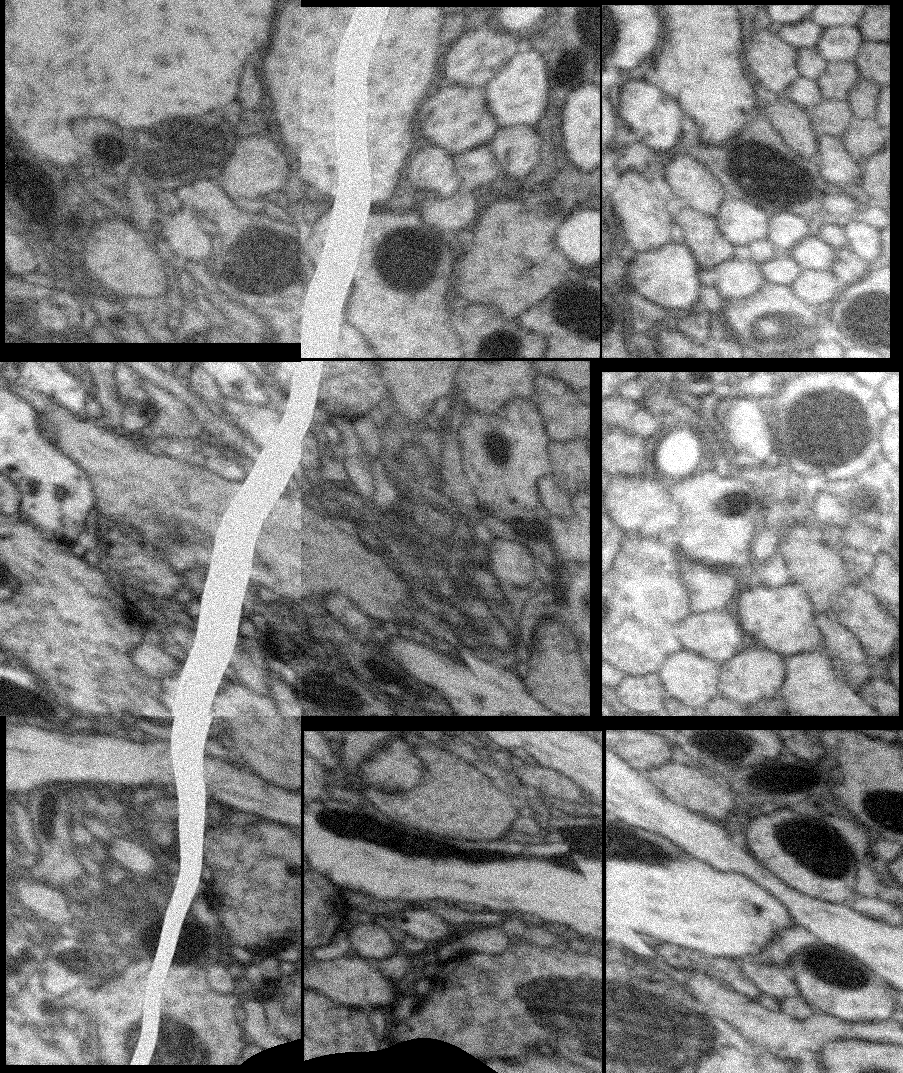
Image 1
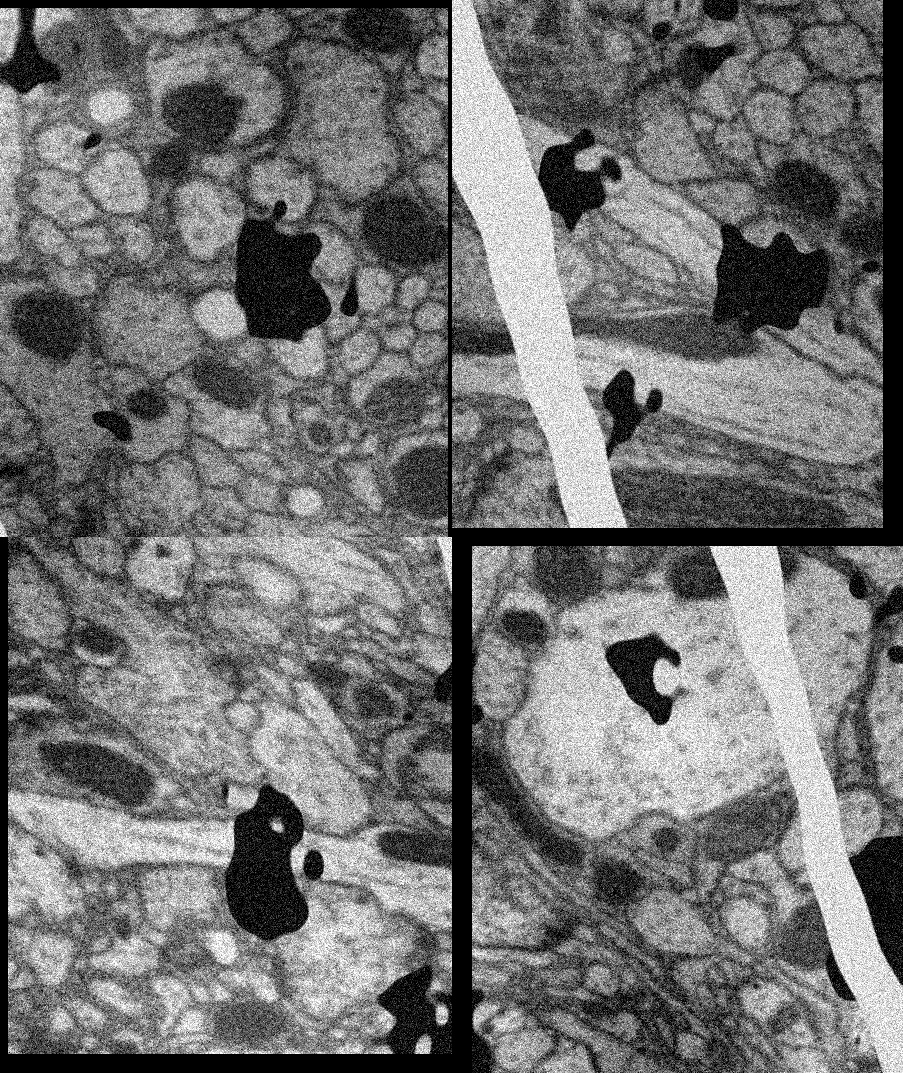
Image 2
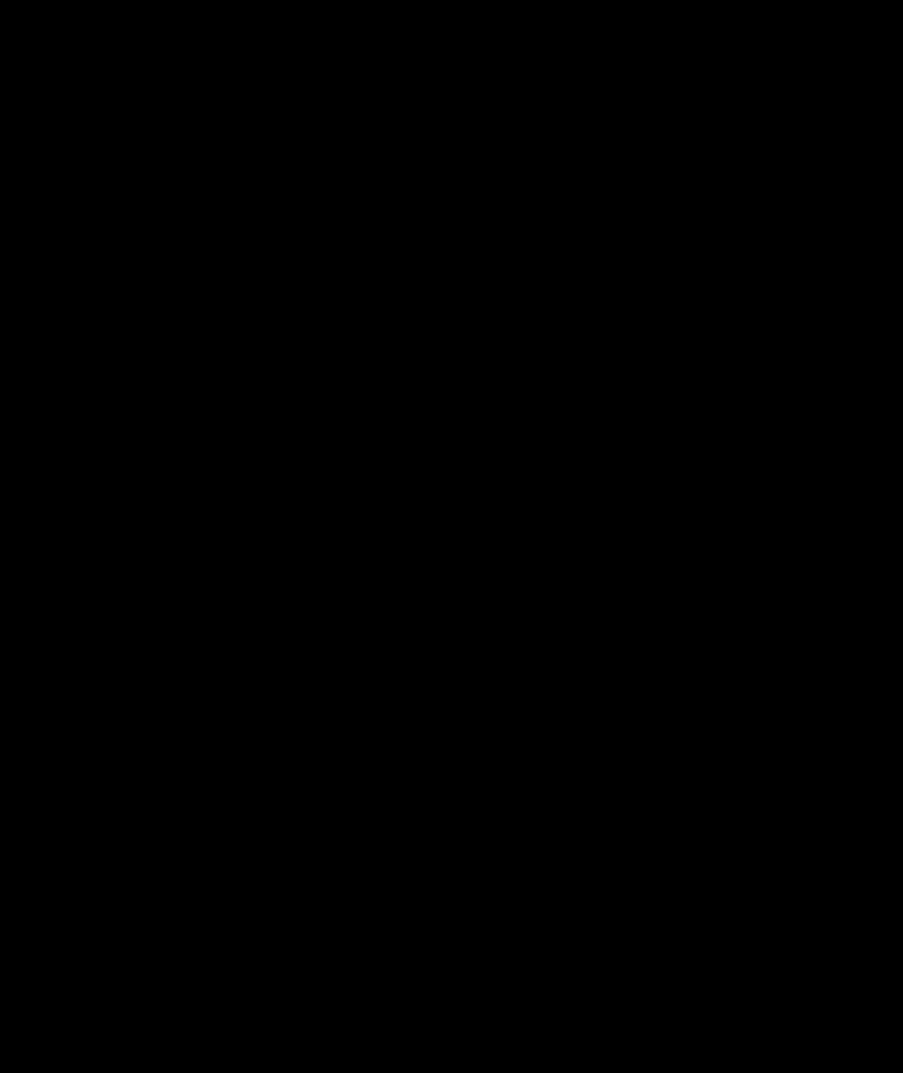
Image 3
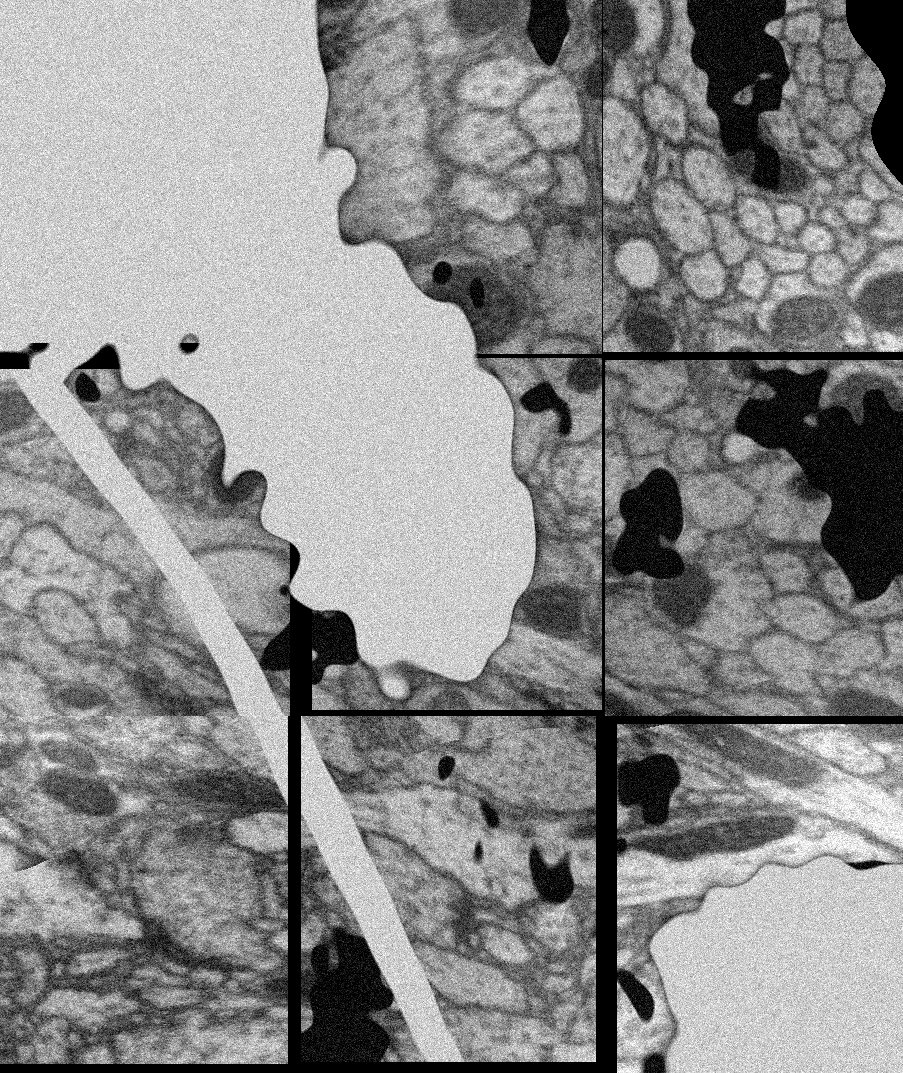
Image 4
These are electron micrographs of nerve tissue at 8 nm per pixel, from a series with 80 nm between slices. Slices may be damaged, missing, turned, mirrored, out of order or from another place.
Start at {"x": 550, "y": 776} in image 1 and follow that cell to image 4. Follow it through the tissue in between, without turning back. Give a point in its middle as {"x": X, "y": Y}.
{"x": 698, "y": 780}

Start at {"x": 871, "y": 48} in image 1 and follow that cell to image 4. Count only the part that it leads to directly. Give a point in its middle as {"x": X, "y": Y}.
{"x": 841, "y": 41}

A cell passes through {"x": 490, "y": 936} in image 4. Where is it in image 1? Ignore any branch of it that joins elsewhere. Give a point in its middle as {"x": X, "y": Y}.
{"x": 370, "y": 941}

